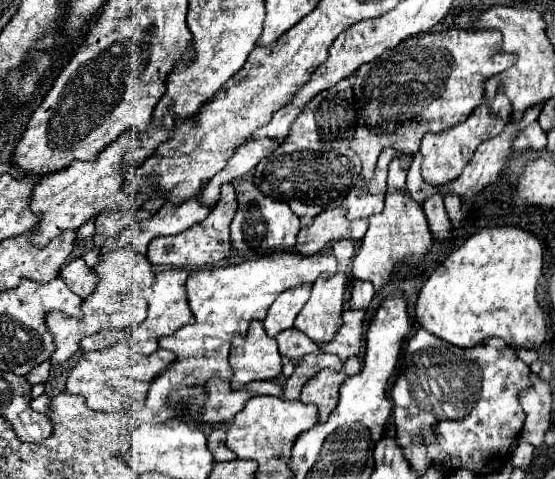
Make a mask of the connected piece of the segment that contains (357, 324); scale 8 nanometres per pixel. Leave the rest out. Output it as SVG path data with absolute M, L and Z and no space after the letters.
M345 311L343 313L343 327L339 335L331 343L321 345L323 351L339 355L339 359L345 363L349 357L357 357L361 351L361 337L363 337L363 319L365 311Z

